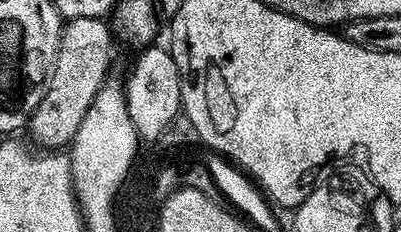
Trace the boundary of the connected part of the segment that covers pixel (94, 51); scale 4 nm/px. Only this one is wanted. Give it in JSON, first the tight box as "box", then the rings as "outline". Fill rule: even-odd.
{"box":[28,18,114,148],"outline":[[[71,18],[63,25],[46,91],[28,123],[29,137],[39,147],[66,148],[73,143],[92,100],[96,100],[96,92],[100,92],[102,83],[107,81],[114,42],[111,27],[101,18]]]}

